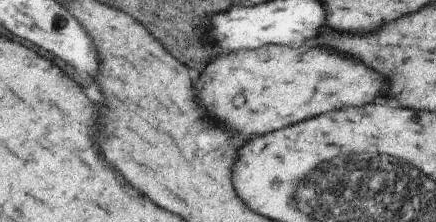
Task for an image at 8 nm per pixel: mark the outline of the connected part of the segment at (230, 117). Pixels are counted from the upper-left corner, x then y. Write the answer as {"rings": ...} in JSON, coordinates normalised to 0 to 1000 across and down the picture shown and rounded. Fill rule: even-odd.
{"rings":[[[610,203],[578,239],[541,230],[500,248],[472,293],[445,392],[459,464],[509,536],[518,572],[537,572],[537,590],[560,617],[606,608],[766,491],[826,482],[890,419],[885,356],[835,284],[807,275],[807,257],[794,248],[771,248],[748,212],[706,203],[683,221]]]}

